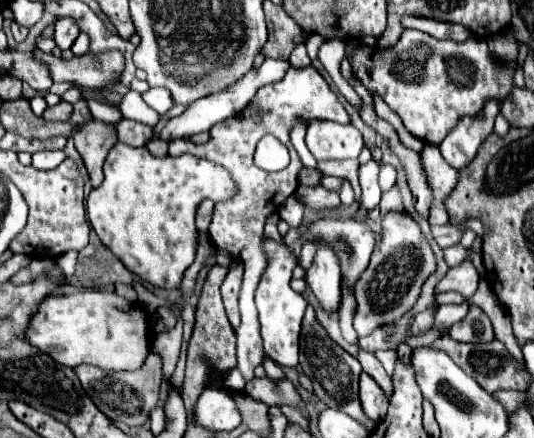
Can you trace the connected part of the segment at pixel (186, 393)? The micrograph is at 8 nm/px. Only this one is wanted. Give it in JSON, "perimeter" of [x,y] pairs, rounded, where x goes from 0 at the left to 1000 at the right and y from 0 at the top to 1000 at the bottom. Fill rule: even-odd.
{"perimeter":[[[401,605],[386,632],[371,701],[367,701],[367,737],[363,737],[363,756],[352,783],[352,824],[348,824],[348,865],[345,865],[345,884],[341,884],[341,911],[348,925],[348,938],[356,938],[360,947],[360,929],[363,916],[371,911],[371,902],[382,893],[382,870],[386,856],[393,847],[408,847],[408,856],[419,856],[423,847],[431,847],[434,838],[442,838],[442,760],[419,715],[419,696],[416,696],[416,678],[412,678],[412,651],[423,632],[431,610],[423,605]],[[386,820],[397,829],[397,842],[390,842]]]}

